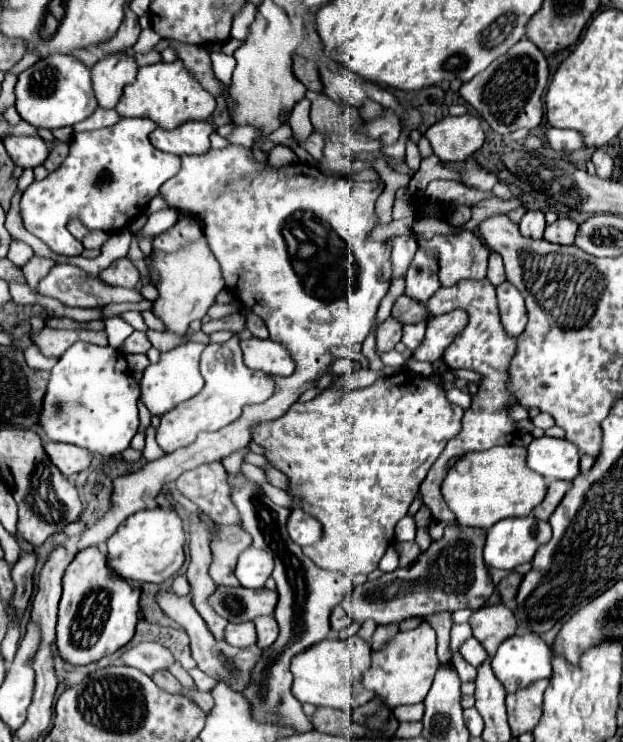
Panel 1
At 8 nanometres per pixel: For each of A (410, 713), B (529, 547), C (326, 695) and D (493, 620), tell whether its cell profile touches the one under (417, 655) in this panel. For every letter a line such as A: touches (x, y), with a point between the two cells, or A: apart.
A: touches (407, 705)
B: apart
C: touches (362, 675)
D: apart

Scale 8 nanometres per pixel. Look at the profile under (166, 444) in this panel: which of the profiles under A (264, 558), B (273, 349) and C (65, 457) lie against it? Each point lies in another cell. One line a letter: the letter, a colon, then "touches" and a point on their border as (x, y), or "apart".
A: apart
B: touches (249, 366)
C: apart

